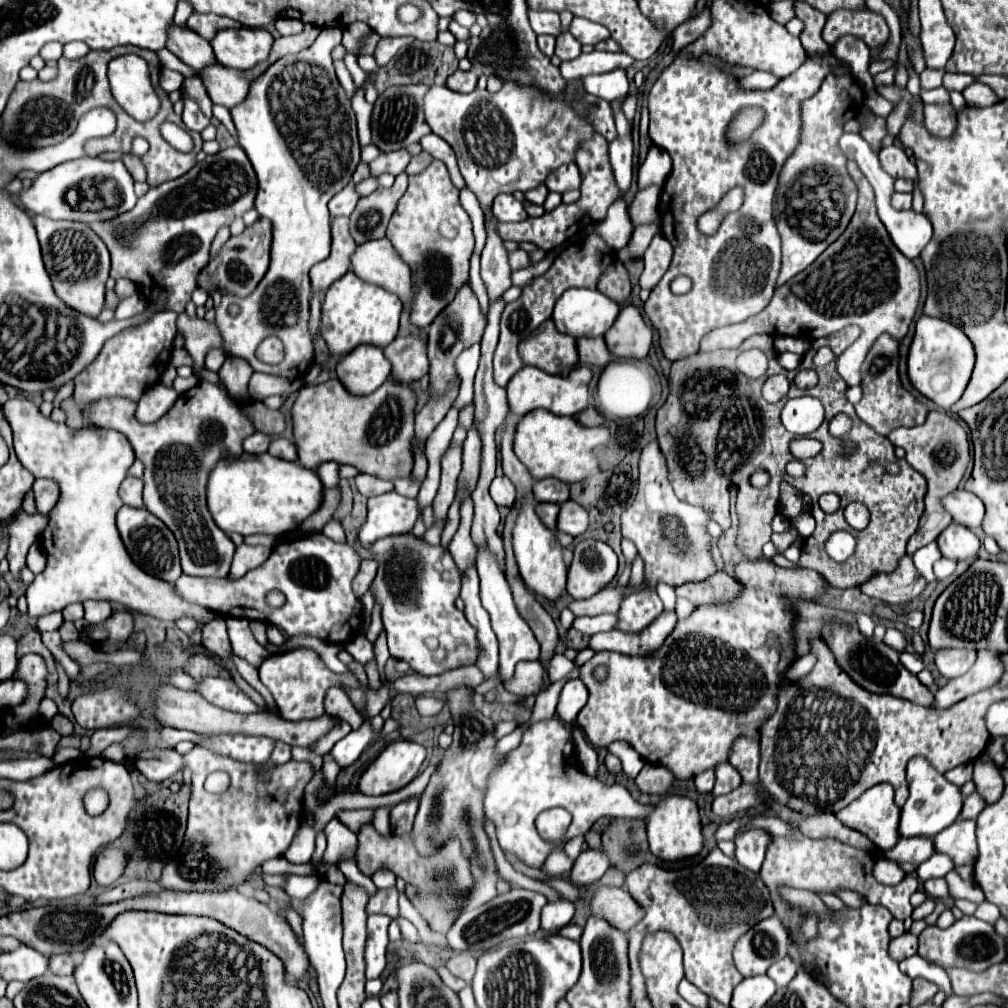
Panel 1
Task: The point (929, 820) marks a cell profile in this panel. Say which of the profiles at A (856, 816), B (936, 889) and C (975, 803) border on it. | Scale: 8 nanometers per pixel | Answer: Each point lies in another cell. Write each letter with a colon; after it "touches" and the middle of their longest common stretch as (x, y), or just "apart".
A: touches (899, 823)
B: apart
C: touches (961, 807)

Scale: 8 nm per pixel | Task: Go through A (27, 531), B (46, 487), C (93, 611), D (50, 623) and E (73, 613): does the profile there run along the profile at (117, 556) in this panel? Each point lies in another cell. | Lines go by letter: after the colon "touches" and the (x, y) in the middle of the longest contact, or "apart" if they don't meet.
A: touches (45, 527)
B: touches (59, 489)
C: touches (97, 599)
D: touches (49, 613)
E: touches (70, 604)

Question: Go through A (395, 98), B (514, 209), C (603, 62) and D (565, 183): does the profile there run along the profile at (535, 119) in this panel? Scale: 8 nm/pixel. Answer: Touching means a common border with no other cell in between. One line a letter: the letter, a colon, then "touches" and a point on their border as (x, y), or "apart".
A: touches (423, 111)
B: touches (500, 194)
C: touches (574, 81)
D: touches (554, 169)

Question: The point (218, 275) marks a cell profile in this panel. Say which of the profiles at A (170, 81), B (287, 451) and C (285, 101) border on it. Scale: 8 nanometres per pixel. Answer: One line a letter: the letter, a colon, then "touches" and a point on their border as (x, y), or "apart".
A: apart
B: apart
C: touches (268, 264)

